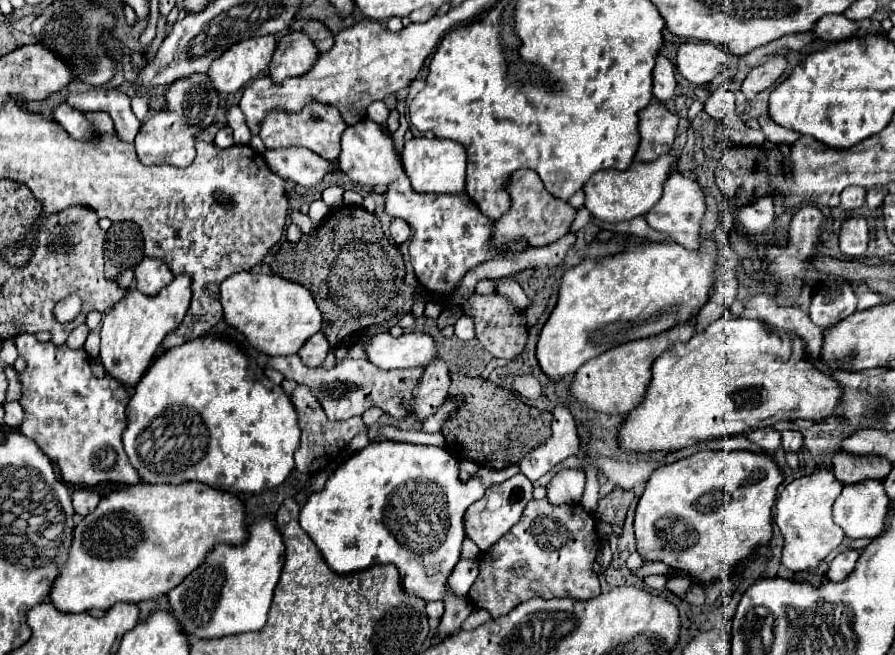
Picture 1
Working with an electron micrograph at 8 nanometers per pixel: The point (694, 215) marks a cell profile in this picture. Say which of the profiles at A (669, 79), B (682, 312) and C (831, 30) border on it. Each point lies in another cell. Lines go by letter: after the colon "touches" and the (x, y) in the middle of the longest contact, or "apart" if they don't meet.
A: apart
B: touches (686, 246)
C: apart

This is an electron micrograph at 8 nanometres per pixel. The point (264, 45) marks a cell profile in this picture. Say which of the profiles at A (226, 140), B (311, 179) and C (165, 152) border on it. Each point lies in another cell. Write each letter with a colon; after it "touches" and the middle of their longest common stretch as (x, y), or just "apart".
A: apart
B: apart
C: touches (213, 85)

